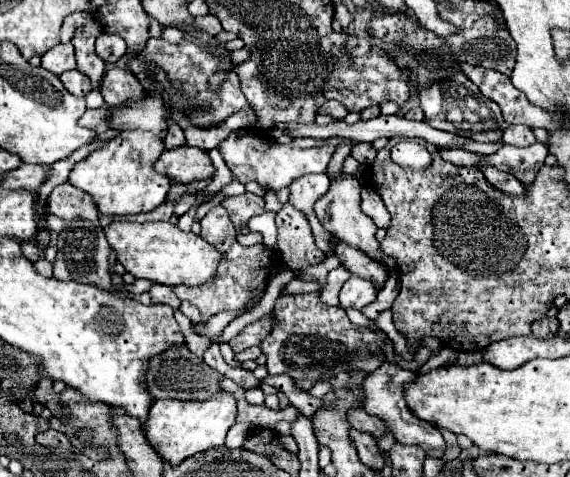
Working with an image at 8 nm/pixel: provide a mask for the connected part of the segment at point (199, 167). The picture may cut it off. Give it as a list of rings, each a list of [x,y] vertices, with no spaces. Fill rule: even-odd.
[[[188,145],[164,151],[154,167],[158,173],[164,173],[180,183],[194,183],[200,179],[210,179],[214,175],[214,165],[208,153]]]

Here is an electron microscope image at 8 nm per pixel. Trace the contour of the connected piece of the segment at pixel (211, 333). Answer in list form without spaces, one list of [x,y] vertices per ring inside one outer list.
[[[248,303],[248,307],[246,307],[244,311],[236,311],[236,313],[222,311],[222,313],[216,313],[216,315],[212,315],[204,325],[202,325],[202,323],[196,323],[196,325],[194,325],[194,331],[196,331],[198,335],[208,337],[208,339],[220,337],[222,331],[224,331],[224,327],[226,327],[232,319],[236,319],[238,315],[242,315],[242,313],[246,313],[246,311],[250,311],[250,303]]]

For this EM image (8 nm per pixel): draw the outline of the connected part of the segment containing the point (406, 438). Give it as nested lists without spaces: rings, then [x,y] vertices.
[[[384,361],[378,371],[370,373],[366,379],[364,379],[364,401],[362,401],[362,407],[374,415],[374,417],[380,417],[386,427],[390,429],[390,433],[396,437],[398,443],[404,443],[404,445],[418,445],[422,449],[442,449],[446,451],[446,441],[442,439],[440,431],[436,427],[432,427],[430,423],[426,421],[420,421],[418,417],[414,417],[408,407],[406,407],[406,401],[404,401],[404,393],[402,393],[402,385],[404,383],[410,383],[416,379],[416,373],[412,371],[406,371],[402,369],[398,363],[394,361]]]

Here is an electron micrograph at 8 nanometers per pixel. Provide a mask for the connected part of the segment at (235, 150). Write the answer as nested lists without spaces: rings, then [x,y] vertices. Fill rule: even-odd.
[[[256,127],[252,129],[238,129],[236,133],[230,133],[220,145],[218,151],[222,153],[226,165],[230,171],[240,179],[240,183],[248,181],[258,181],[264,189],[284,189],[288,187],[294,179],[306,173],[325,173],[328,163],[336,151],[332,145],[314,147],[314,149],[300,149],[292,145],[280,145],[280,143],[268,143],[268,139],[262,137],[262,131]]]

